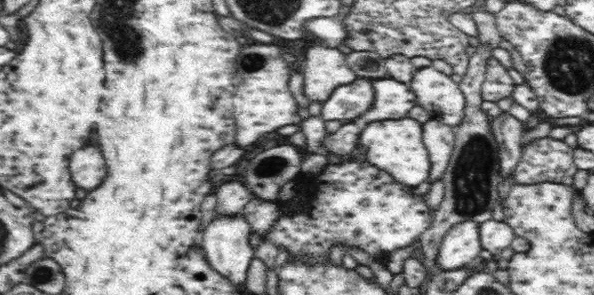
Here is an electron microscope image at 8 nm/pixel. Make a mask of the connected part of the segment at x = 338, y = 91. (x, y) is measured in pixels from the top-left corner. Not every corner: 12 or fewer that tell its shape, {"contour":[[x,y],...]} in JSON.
{"contour":[[369,78],[335,88],[325,121],[353,122],[375,103]]}

